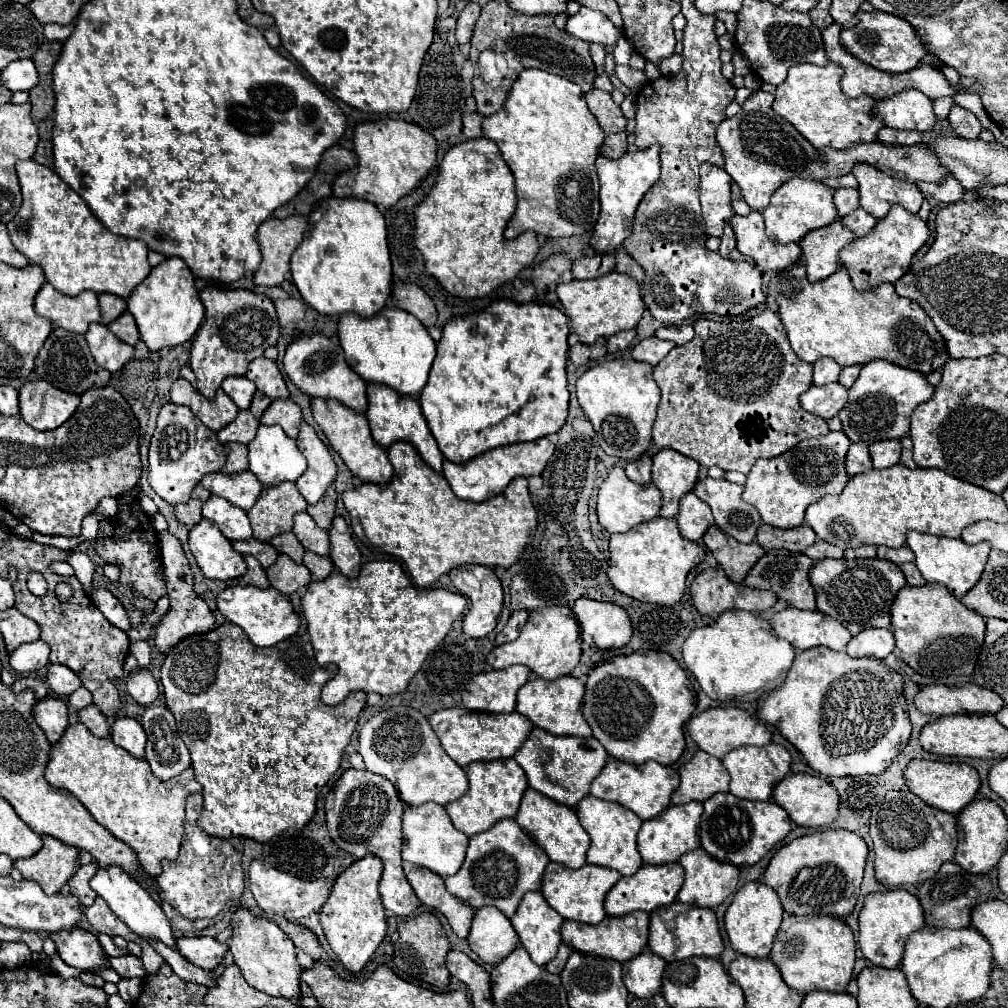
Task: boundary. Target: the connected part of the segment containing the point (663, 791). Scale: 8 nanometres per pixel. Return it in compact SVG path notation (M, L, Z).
M611 758L599 772L599 776L593 780L591 796L607 802L617 802L635 812L641 820L651 820L661 812L665 812L665 808L671 804L671 794L677 786L679 786L679 774L669 766L661 766L657 762L633 766Z

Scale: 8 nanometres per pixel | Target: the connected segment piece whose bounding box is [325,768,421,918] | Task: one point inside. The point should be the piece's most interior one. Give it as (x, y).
(364, 811)

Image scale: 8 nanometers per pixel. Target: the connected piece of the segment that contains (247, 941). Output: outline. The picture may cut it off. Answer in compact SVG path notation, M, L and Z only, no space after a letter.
M239 908L231 918L231 938L227 940L229 952L235 958L235 964L241 968L243 978L249 986L269 994L297 1000L299 998L299 976L301 966L295 958L295 946L289 936L271 920L253 916L247 908Z

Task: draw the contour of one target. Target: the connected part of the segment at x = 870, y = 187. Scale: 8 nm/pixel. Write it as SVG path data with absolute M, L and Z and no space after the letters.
M857 164L853 168L853 176L859 182L859 204L877 220L883 218L895 204L901 204L911 214L919 212L923 194L915 184L895 180L869 164Z

